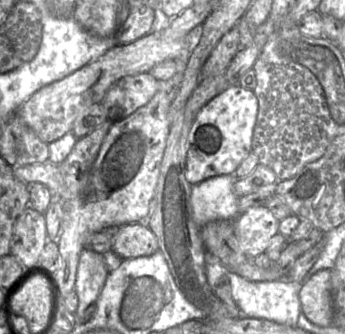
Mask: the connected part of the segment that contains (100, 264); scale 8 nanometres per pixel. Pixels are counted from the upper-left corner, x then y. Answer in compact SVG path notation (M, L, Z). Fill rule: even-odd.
M82 250L74 288L79 296L76 318L81 318L88 306L96 302L108 274L108 257L92 250Z

